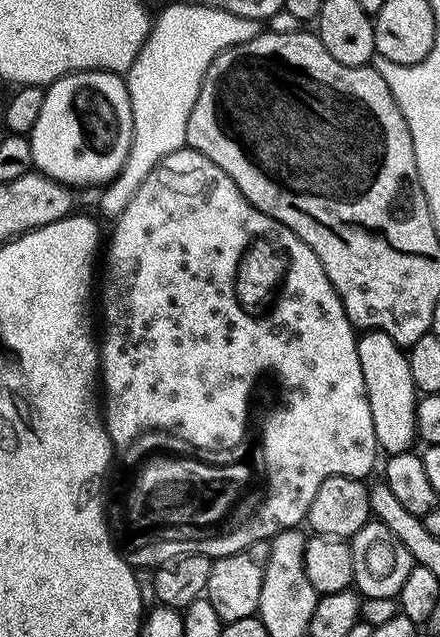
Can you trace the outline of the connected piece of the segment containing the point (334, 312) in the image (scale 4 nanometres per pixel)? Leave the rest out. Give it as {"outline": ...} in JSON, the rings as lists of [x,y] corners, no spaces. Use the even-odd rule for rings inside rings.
{"outline":[[[190,147],[173,151],[173,155],[165,155],[165,159],[157,162],[113,227],[115,230],[111,233],[111,242],[105,245],[107,270],[103,273],[103,290],[97,293],[97,305],[99,301],[103,308],[103,337],[101,333],[97,341],[101,370],[101,416],[107,426],[112,450],[118,460],[120,457],[125,464],[131,465],[135,460],[140,460],[135,444],[148,449],[148,454],[159,455],[164,452],[163,433],[171,437],[177,433],[183,440],[193,444],[177,449],[178,456],[199,461],[205,467],[214,467],[224,475],[248,473],[251,476],[238,478],[239,490],[233,513],[217,513],[213,519],[214,528],[227,529],[197,538],[193,545],[194,552],[214,559],[270,542],[282,529],[293,529],[306,522],[309,503],[313,503],[325,479],[333,475],[367,479],[375,465],[377,446],[373,431],[373,411],[369,411],[365,379],[361,375],[361,359],[357,359],[357,331],[349,323],[345,307],[333,283],[329,283],[325,267],[321,267],[321,259],[313,255],[313,251],[300,237],[293,235],[289,227],[277,223],[277,219],[257,211],[257,207],[253,207],[249,199],[241,195],[237,183],[233,183],[233,179],[229,179],[229,175],[225,175],[225,171],[213,163],[213,159]]]}

